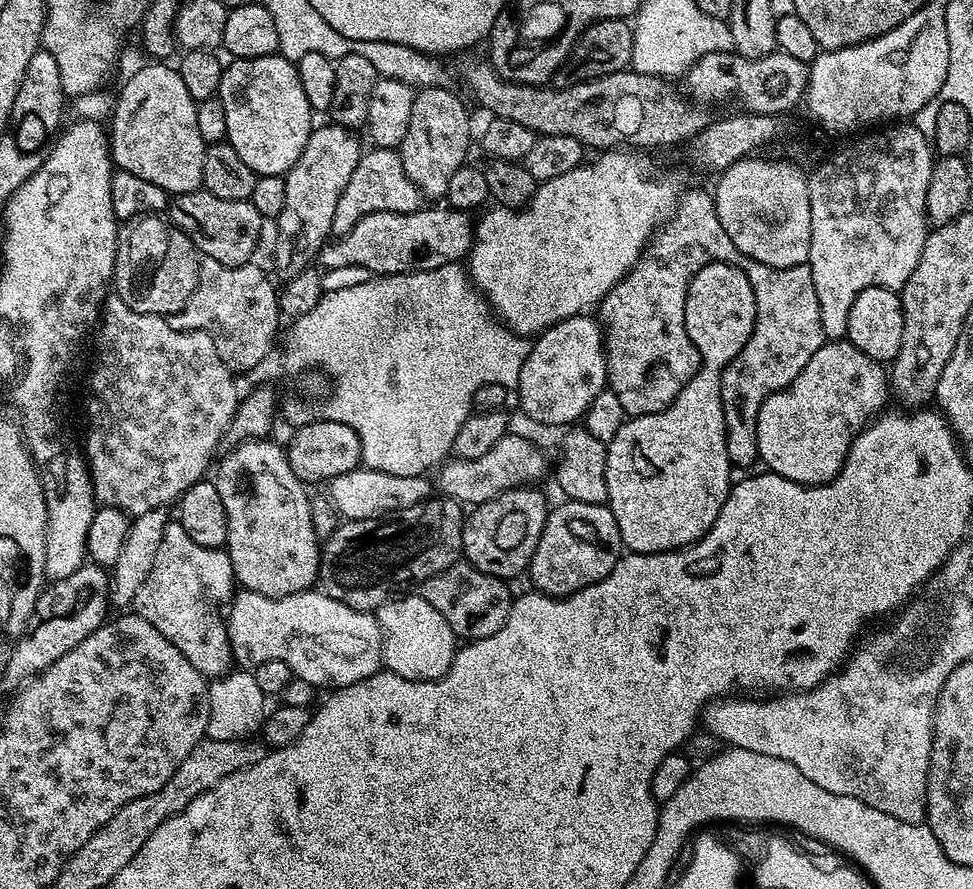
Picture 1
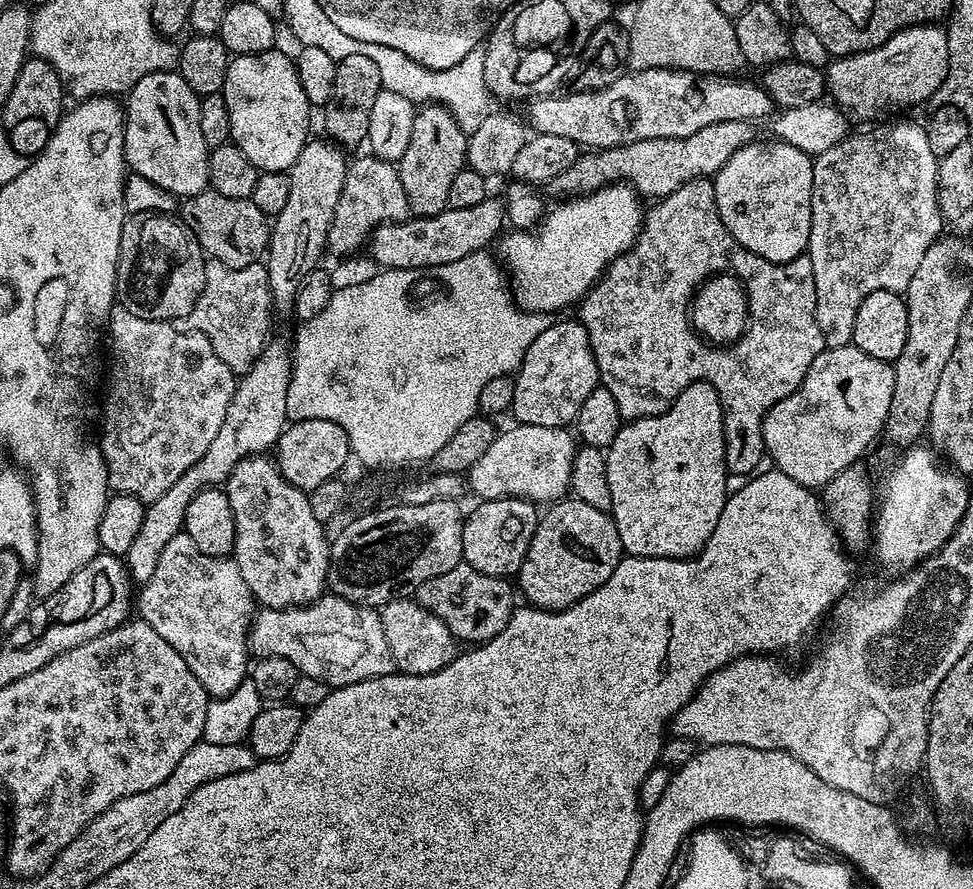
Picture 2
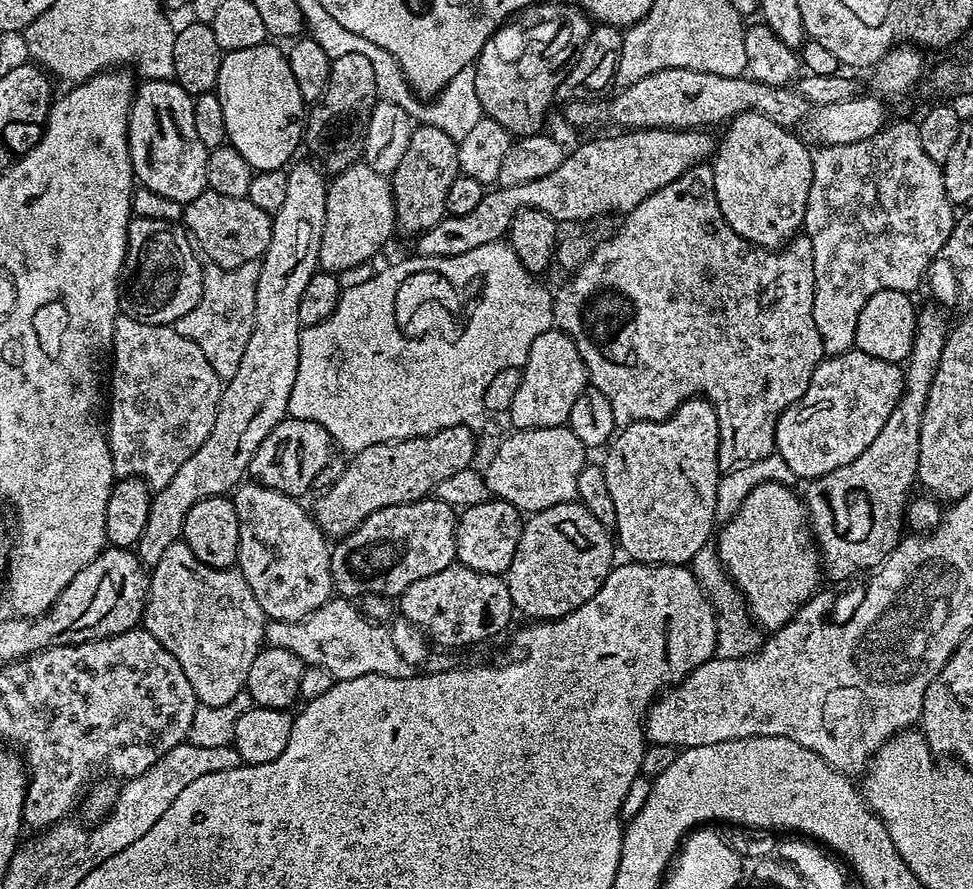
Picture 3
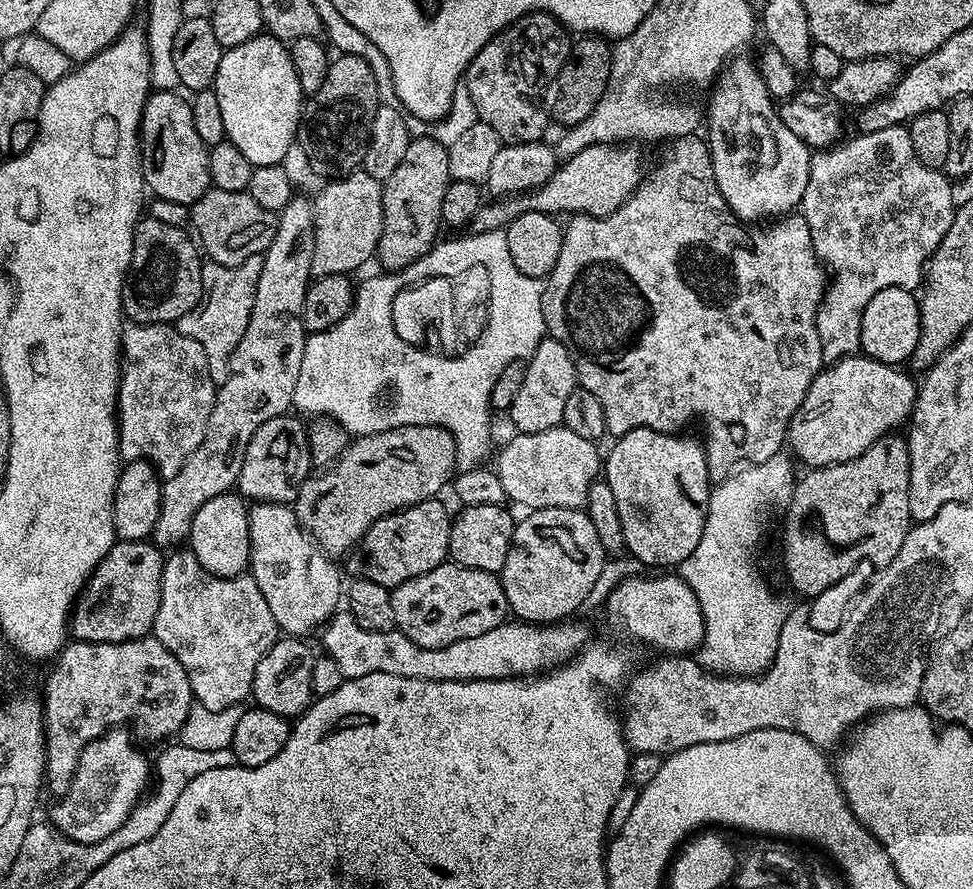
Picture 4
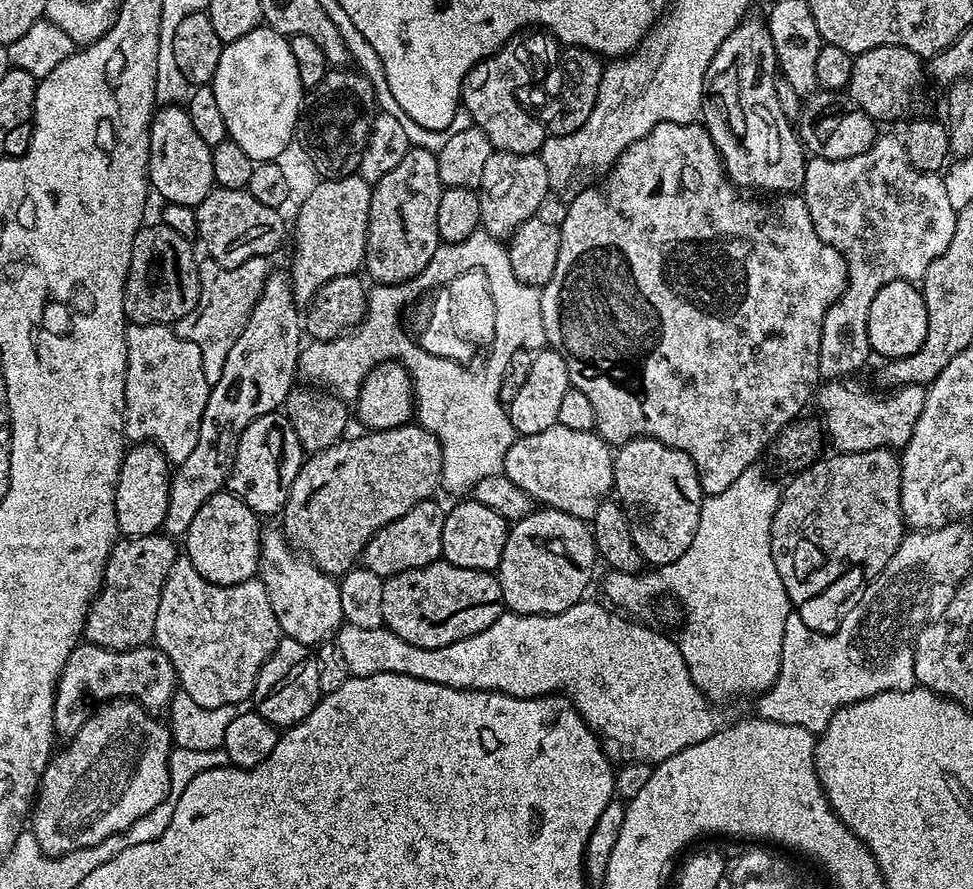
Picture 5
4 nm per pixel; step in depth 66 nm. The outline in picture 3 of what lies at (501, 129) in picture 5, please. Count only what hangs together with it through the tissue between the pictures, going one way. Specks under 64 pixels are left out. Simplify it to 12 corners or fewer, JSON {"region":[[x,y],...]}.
{"region":[[533,2],[482,46],[487,119],[539,136],[593,21]]}

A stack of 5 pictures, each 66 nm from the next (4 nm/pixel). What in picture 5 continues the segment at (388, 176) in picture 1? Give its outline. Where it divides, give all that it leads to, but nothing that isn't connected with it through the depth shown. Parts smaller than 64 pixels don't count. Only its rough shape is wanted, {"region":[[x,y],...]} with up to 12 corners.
{"region":[[321,179],[294,221],[292,293],[363,269],[373,185]]}

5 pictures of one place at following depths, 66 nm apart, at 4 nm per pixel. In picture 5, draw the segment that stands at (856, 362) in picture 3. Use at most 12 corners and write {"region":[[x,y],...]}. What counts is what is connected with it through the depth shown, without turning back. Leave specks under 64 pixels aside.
{"region":[[856,378],[821,383],[814,404],[837,453],[910,442],[928,389],[884,400]]}

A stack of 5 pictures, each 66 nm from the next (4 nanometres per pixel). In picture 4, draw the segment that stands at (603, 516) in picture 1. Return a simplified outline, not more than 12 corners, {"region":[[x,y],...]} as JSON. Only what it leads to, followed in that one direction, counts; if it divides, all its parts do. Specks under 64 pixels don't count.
{"region":[[538,508],[498,573],[511,615],[575,617],[606,553],[587,511]]}

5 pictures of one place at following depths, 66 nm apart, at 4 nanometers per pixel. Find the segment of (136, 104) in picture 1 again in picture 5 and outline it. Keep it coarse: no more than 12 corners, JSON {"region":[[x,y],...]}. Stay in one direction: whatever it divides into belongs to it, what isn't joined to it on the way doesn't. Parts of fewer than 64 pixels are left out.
{"region":[[184,106],[152,117],[148,179],[195,208],[215,185],[212,149]]}

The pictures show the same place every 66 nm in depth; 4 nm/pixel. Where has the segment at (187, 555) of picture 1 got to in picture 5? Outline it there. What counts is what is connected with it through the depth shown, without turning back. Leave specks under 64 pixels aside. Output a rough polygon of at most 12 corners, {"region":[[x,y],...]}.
{"region":[[177,555],[154,644],[198,706],[243,705],[281,639],[259,578]]}

